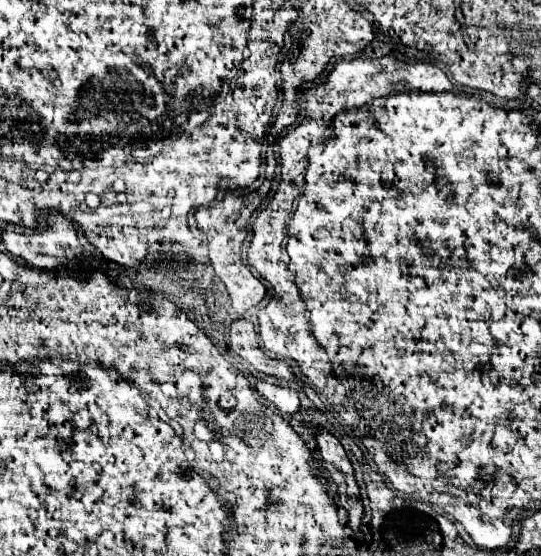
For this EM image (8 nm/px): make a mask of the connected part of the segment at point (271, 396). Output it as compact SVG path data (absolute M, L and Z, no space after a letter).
M256 376L254 380L256 380L256 390L260 392L260 396L266 398L280 412L294 414L294 412L300 410L300 400L298 400L296 390L284 388L284 386L278 386L278 384L270 384L268 380L264 380L260 376Z

